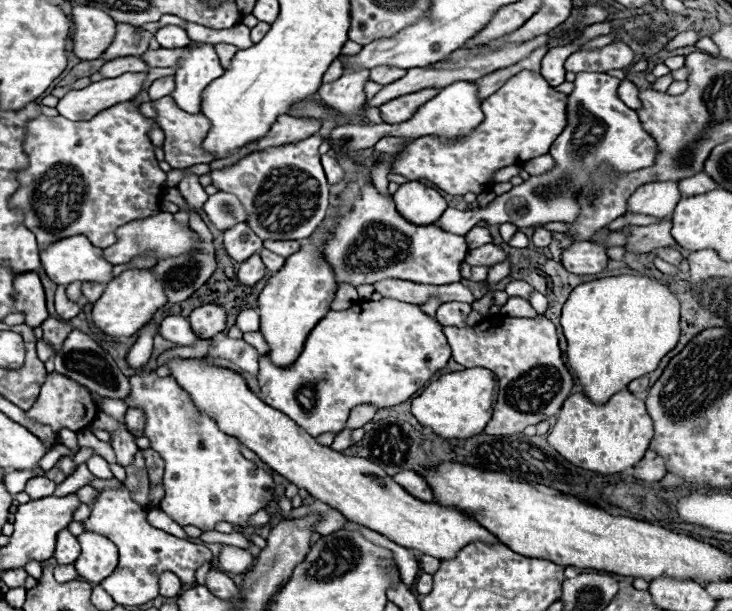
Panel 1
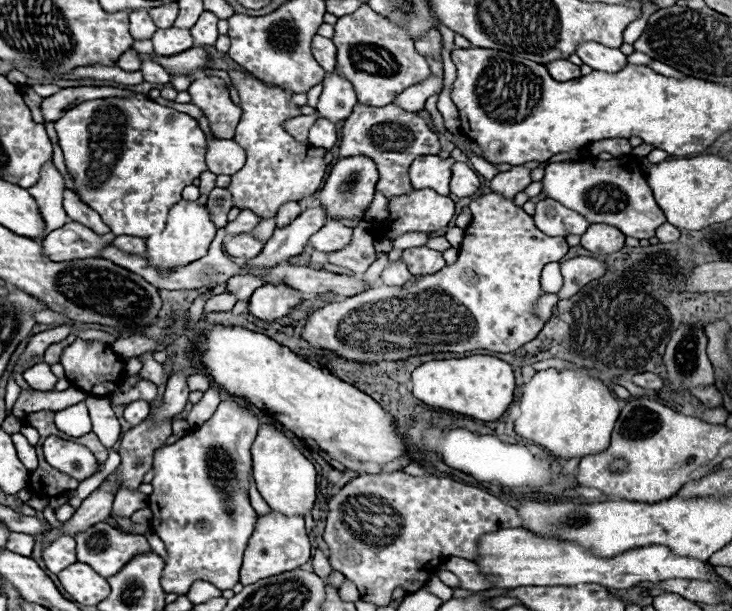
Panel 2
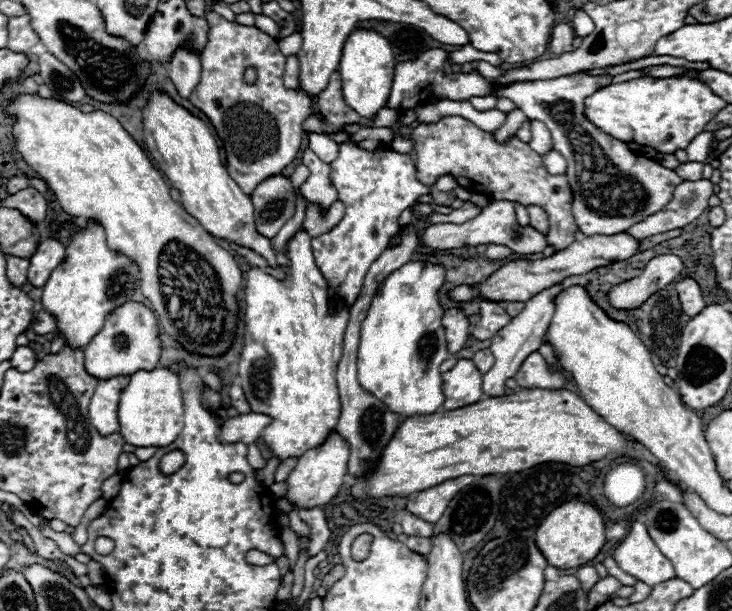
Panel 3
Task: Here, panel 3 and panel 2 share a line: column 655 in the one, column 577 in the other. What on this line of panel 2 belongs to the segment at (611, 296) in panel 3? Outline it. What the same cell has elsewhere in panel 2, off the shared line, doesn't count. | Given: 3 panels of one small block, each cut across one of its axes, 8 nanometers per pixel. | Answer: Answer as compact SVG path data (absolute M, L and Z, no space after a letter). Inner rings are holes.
M580 256L580 258L572 258L572 260L564 262L562 264L564 286L558 292L558 298L562 298L562 300L572 298L590 280L600 278L600 274L604 274L604 270L606 270L606 262L600 262L600 260L594 260L588 256Z

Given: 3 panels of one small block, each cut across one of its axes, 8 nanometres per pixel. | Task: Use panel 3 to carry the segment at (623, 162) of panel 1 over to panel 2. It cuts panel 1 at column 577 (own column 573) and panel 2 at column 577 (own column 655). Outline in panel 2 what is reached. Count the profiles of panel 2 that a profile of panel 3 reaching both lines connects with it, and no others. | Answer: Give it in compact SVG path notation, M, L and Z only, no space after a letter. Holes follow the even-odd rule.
M632 154L612 160L590 158L584 162L548 164L542 178L542 194L544 198L552 198L562 206L568 206L570 210L582 214L590 224L610 224L620 228L626 236L638 240L652 238L656 226L666 222L664 212L654 202L640 162Z

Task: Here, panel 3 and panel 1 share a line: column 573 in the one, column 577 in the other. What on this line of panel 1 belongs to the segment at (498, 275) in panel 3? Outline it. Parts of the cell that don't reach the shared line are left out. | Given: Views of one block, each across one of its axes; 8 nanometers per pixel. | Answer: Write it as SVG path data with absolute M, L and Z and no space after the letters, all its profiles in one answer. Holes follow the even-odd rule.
M574 242L562 252L562 266L578 276L600 274L606 270L606 248L594 242Z

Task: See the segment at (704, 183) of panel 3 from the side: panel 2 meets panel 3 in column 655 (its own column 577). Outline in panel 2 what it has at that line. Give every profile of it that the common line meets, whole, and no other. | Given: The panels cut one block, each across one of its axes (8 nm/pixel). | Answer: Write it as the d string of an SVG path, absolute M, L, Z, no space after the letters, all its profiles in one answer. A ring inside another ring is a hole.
M544 198L536 204L534 222L544 234L564 238L570 234L584 234L584 230L590 226L586 218L580 218L580 214L560 206L558 202L552 202L550 198Z

